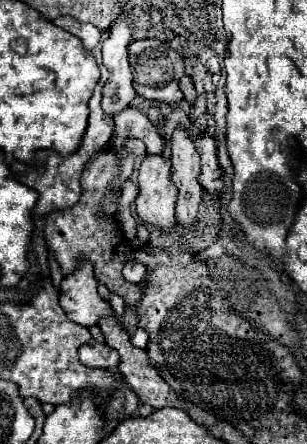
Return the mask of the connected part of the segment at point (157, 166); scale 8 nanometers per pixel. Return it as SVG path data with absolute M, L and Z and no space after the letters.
M147 155L139 167L137 185L137 215L163 231L175 227L177 189L171 181L171 159L165 155Z

